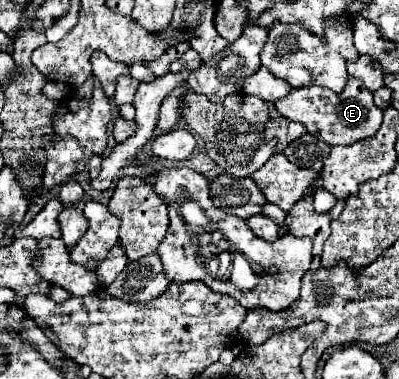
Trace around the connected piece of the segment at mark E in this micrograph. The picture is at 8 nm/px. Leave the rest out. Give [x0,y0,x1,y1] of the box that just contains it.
[274,77,382,145]

